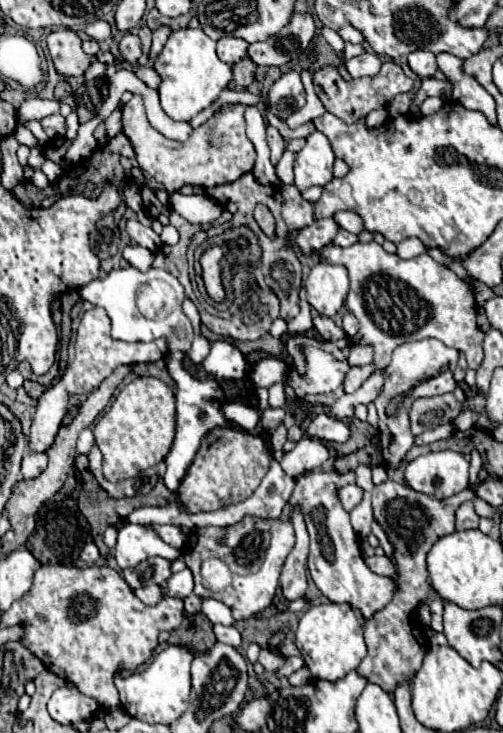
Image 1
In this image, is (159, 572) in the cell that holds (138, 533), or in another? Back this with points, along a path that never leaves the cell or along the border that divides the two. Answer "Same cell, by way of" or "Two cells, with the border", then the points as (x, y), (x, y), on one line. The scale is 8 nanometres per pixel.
Two cells, with the border (122, 569), (133, 569), (135, 568), (135, 566), (138, 566), (141, 562), (148, 560), (150, 557), (165, 557), (167, 560), (170, 560), (170, 562)

